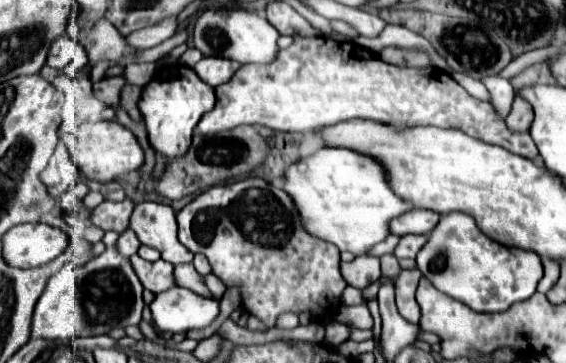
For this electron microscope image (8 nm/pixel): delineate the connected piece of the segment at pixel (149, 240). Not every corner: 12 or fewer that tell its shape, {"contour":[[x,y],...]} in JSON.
{"contour":[[139,203],[129,227],[171,265],[191,263],[177,239],[175,211]]}

